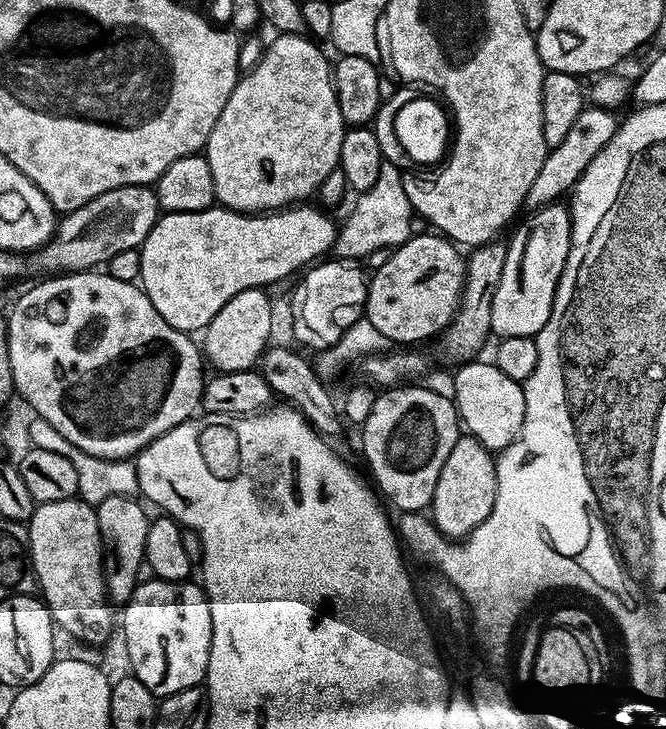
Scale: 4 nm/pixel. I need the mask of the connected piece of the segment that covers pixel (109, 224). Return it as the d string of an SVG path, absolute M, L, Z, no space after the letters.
M135 184L125 188L115 188L106 194L98 194L98 198L86 202L86 206L73 212L65 212L59 217L56 231L41 248L36 249L31 257L32 264L36 268L41 268L44 274L67 274L99 269L107 265L108 260L114 258L114 254L122 254L122 250L131 248L139 249L152 227L155 226L157 219L156 194L151 187Z

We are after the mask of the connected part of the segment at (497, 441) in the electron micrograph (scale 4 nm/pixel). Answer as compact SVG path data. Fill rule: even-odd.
M476 358L457 367L460 369L457 370L456 381L452 384L456 391L456 415L460 417L467 435L482 442L482 446L486 446L489 452L499 454L506 446L510 446L510 442L514 442L514 438L518 438L522 430L526 414L524 386L521 381L502 374L495 362L483 364L482 361L483 359Z

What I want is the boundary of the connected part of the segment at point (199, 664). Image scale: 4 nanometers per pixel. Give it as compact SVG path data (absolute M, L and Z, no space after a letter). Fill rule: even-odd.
M148 578L137 583L136 593L123 605L124 612L124 648L128 651L128 660L132 663L131 675L146 686L158 698L178 694L178 690L195 688L205 683L210 662L210 642L212 641L212 623L208 596L199 583L177 582Z

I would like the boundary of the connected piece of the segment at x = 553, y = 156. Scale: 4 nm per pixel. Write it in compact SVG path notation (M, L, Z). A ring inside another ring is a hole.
M585 106L582 114L578 114L578 119L574 121L574 126L570 126L570 134L566 134L566 138L562 138L558 146L548 149L548 157L542 162L542 170L538 178L534 178L534 186L530 186L528 191L526 204L529 209L542 208L571 193L580 181L580 175L590 166L590 162L594 162L594 158L607 146L610 138L614 138L618 116L616 120L610 109L608 106Z

